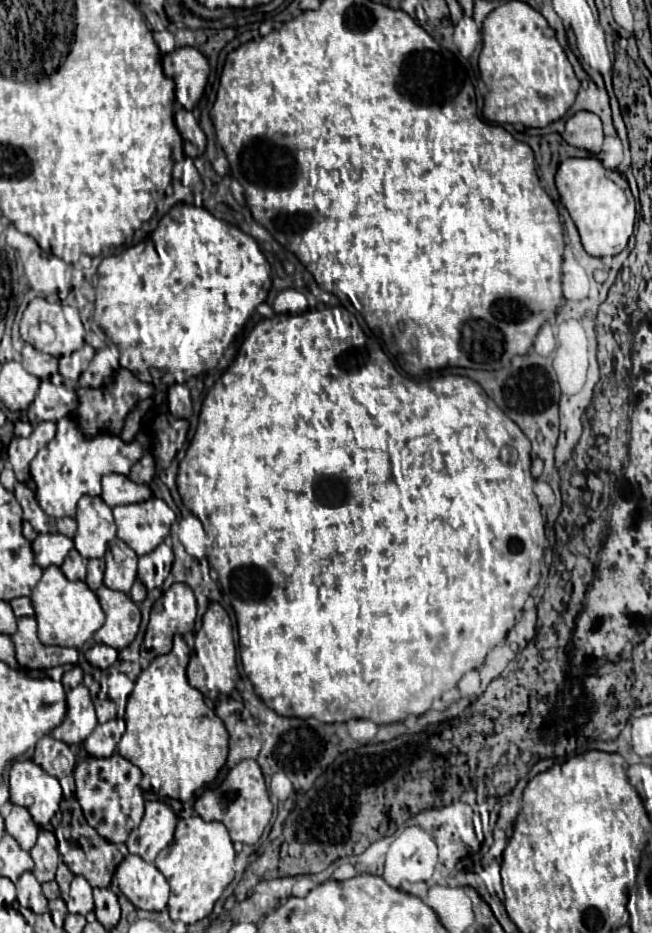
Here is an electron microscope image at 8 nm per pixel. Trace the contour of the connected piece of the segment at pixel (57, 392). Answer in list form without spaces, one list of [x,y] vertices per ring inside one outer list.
[[[46,379],[41,381],[38,397],[34,397],[26,413],[28,413],[32,427],[36,427],[42,421],[58,421],[64,415],[70,415],[78,404],[79,398],[74,389],[64,384],[52,385]]]

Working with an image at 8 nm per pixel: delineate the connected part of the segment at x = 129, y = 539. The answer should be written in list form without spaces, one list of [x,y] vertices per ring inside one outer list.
[[[156,497],[142,503],[114,507],[112,511],[118,525],[118,537],[126,541],[138,557],[152,553],[168,537],[170,525],[176,521],[174,511]]]

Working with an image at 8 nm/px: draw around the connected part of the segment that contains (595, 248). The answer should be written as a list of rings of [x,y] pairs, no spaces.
[[[584,157],[584,159],[566,159],[562,161],[558,173],[556,173],[556,189],[560,193],[560,199],[564,207],[568,209],[574,225],[578,227],[582,245],[588,255],[592,257],[614,257],[620,251],[626,249],[628,239],[634,231],[636,223],[636,200],[630,193],[628,181],[624,175],[606,169],[596,157]]]

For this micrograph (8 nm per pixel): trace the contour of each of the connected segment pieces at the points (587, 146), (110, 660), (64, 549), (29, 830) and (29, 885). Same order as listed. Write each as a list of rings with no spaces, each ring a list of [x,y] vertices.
[[[578,111],[566,121],[564,139],[572,147],[584,149],[588,153],[600,153],[604,141],[600,117],[590,111]]]
[[[92,645],[86,651],[86,659],[90,665],[100,667],[100,669],[108,669],[110,665],[114,665],[114,661],[118,659],[118,651],[108,647],[108,645]]]
[[[48,533],[48,535],[38,535],[32,543],[32,551],[36,555],[36,563],[46,569],[50,565],[62,565],[66,559],[66,553],[74,547],[74,541],[66,535],[60,533]]]
[[[12,805],[12,811],[4,821],[6,821],[6,833],[12,835],[24,851],[30,851],[32,845],[36,843],[40,827],[34,823],[28,809],[20,805]]]
[[[24,873],[16,883],[16,893],[20,901],[20,913],[24,917],[42,915],[48,911],[48,901],[40,889],[40,883],[32,873]]]

